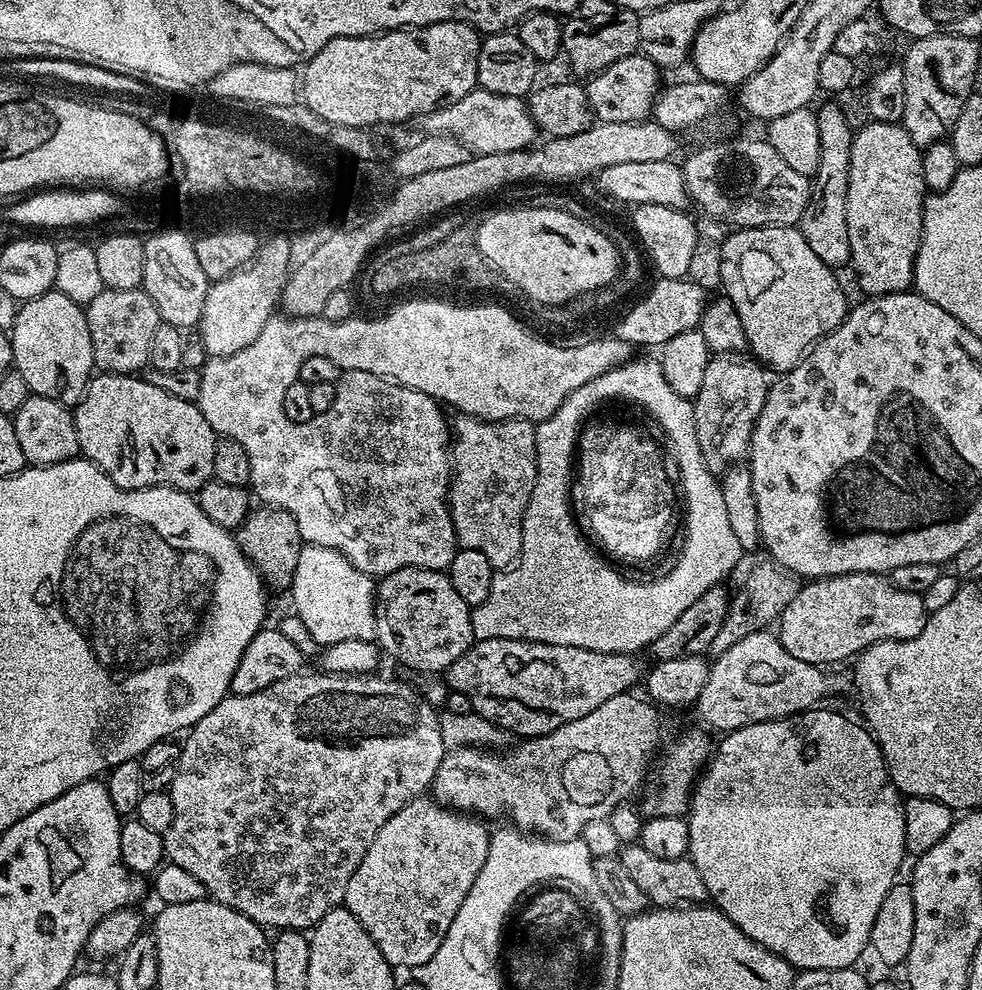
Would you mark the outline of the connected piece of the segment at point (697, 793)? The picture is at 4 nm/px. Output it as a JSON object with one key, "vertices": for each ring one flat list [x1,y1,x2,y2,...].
{"vertices":[[817,706,809,712,799,712,793,716,787,716,781,720,767,720,766,722,758,722,750,726,742,726,738,730,729,732,719,737,718,743,715,745,714,751,700,777,696,782,696,787,692,794,692,802,686,813,688,829,690,830,690,846,688,847,688,856,698,866,698,874,702,874,702,882,706,882,706,890,708,891,708,900,715,907,724,913,726,918,730,918,730,922,734,922,738,926,738,930,742,930,742,934,746,934,754,942,758,942,766,950,770,950,774,954,782,957,787,964,791,964,796,970,811,970,814,968,851,968,857,963,863,952,869,947,872,938,872,927,874,926,874,917,878,915,878,910,882,906,882,902,886,898,887,891,891,890,898,882,896,876,900,872,900,867,904,864,904,856,906,857,906,849,904,846,904,806,902,803,901,793,897,792,896,787,892,785,892,779,888,776,888,767,884,761,882,750,878,746,875,736,868,731,863,723,851,720,848,716,843,716,840,712,831,712,828,706]]}

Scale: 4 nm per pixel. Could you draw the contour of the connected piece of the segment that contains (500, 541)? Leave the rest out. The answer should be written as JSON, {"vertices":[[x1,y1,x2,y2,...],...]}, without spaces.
{"vertices":[[457,415,454,439,450,444,452,474,448,485,448,509,454,522,456,543,460,548,486,554,493,570,507,570,520,559,522,522,536,481,536,424,531,420,479,420]]}

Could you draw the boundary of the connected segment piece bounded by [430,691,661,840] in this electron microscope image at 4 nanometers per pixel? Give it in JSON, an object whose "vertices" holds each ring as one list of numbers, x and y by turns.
{"vertices":[[635,691,614,694,614,698,602,702,602,706,598,706,598,710,590,710,590,714,585,714,582,718,574,718,574,722,566,722,566,726,558,726,558,730,554,730,550,734,529,736,521,739,519,743,517,743,520,745,518,745,517,748,509,747,507,749,509,752,506,753,505,756,499,756,501,754,499,751,485,750,478,747,454,748,445,751,442,762,436,771,436,777,432,780,431,795,439,804,444,805,446,808,455,808,457,812,475,814,480,818,489,818,488,816,509,816,509,818,512,819,509,821,525,834,535,834,537,837,550,840,577,839,577,837,581,835,584,826,589,825,590,822,594,822,595,820,607,818,614,810,614,806,618,806,621,802,627,801,629,797,631,797,628,795,630,795,636,787,639,789,641,785,645,783,646,777,650,772,650,765,653,763,654,757,661,747,660,716,655,712,657,709,653,707,647,699,641,698,641,700,639,700,636,695,637,693]]}

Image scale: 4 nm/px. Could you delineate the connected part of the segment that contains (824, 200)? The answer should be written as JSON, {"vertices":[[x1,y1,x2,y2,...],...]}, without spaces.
{"vertices":[[824,104,815,109,818,122,818,138,822,142,822,156,818,158,818,170,811,177,812,193,806,210,799,222,802,238,806,238,810,250,826,262,833,270,840,270,852,259,850,254,850,230,846,226,846,190,850,182,850,146,854,128,848,125,848,118,836,104]]}

